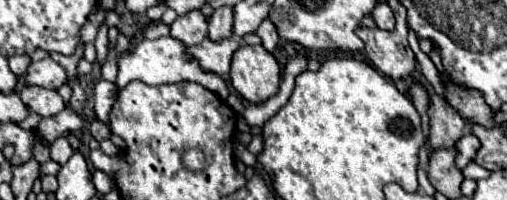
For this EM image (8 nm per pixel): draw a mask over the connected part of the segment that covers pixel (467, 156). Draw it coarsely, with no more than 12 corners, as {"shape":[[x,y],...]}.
{"shape":[[465,135],[457,143],[455,167],[463,169],[479,149],[475,135]]}

